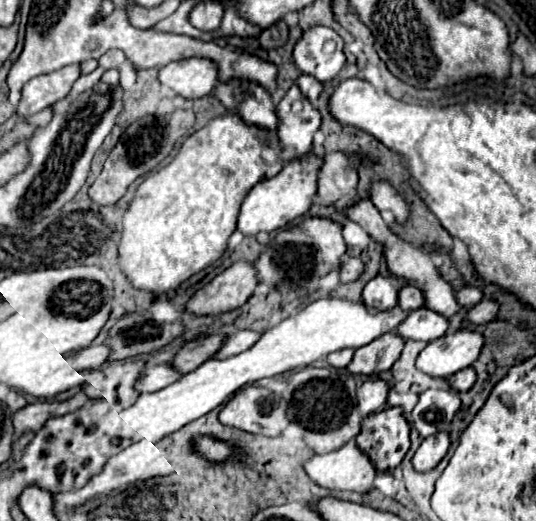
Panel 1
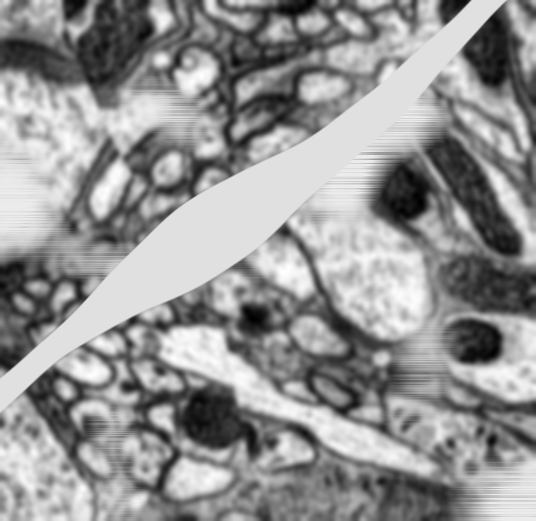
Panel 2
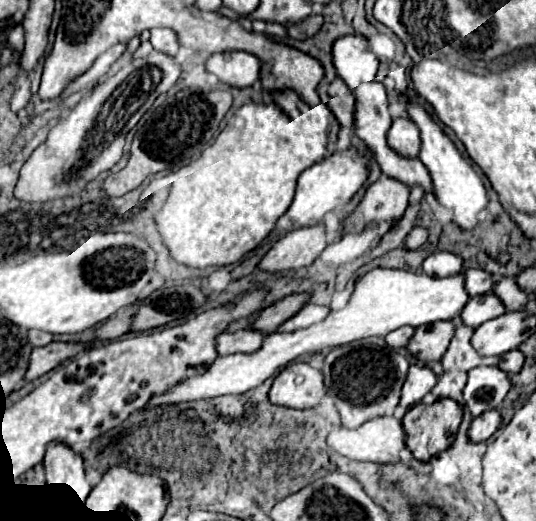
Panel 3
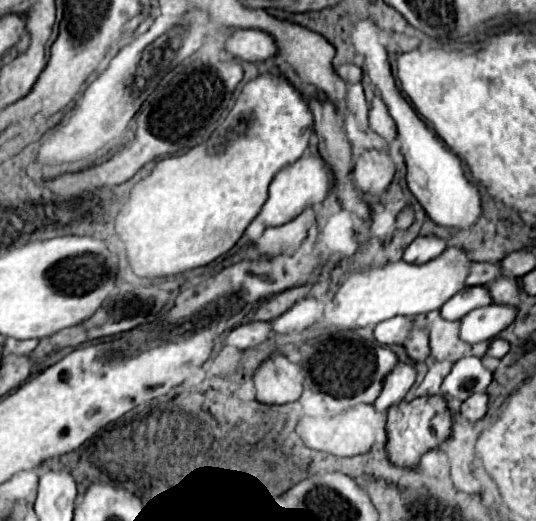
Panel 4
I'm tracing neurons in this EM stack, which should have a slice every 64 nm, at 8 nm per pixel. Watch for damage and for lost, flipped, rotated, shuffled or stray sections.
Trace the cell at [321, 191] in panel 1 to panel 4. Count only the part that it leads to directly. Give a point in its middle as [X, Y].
[383, 123]

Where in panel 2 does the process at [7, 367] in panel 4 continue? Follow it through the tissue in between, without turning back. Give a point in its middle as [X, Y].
[526, 425]

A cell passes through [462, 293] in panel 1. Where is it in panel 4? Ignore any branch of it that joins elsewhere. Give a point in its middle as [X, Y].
[521, 263]

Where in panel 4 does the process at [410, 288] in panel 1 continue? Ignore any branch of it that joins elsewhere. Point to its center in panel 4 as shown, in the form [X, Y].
[480, 274]

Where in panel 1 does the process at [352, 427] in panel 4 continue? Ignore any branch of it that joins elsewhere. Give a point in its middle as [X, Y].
[349, 469]

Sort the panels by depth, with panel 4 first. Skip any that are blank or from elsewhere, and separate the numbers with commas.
4, 3, 2, 1

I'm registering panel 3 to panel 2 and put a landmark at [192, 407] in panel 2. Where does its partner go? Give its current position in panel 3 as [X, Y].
[392, 366]

